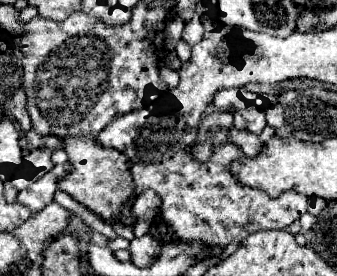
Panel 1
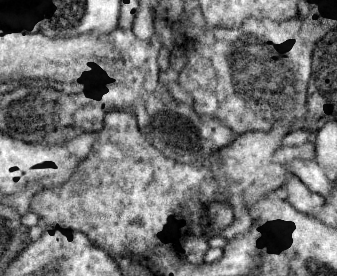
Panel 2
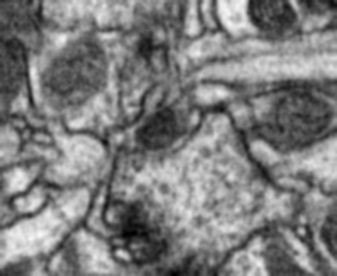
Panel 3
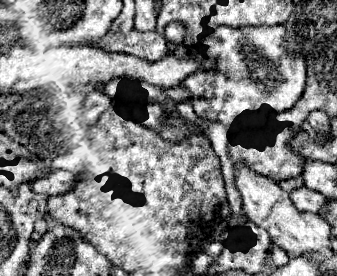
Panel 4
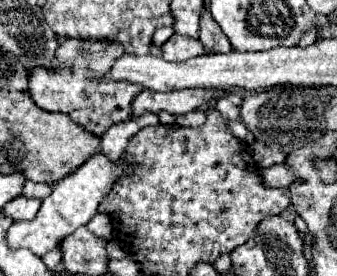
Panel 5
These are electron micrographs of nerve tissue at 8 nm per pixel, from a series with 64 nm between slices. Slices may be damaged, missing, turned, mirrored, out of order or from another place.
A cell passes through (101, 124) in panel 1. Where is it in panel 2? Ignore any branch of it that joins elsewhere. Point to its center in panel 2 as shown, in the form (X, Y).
(252, 78)

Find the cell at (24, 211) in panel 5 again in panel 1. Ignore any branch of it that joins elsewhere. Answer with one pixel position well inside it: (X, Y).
(39, 194)

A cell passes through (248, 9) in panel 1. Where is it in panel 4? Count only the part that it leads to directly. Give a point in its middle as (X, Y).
(80, 8)

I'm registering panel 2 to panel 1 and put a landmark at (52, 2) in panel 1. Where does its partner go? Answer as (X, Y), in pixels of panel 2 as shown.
(284, 2)

